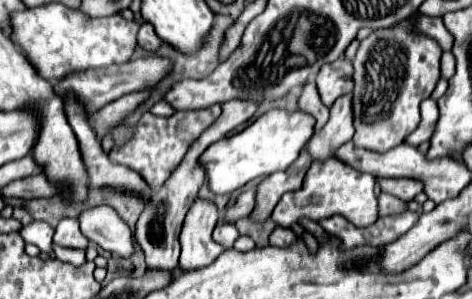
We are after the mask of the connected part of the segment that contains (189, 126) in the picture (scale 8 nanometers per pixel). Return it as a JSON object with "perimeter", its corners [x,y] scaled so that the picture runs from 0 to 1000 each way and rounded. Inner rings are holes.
{"perimeter":[[[447,351],[439,365],[396,365],[396,371],[371,371],[362,391],[333,391],[324,378],[303,378],[290,405],[278,465],[261,478],[256,492],[239,492],[231,525],[244,545],[269,552],[282,572],[290,572],[320,632],[337,632],[362,579],[375,565],[375,552],[388,538],[392,512],[400,505],[405,478],[417,472],[417,458],[460,405],[468,385],[468,351]]]}

